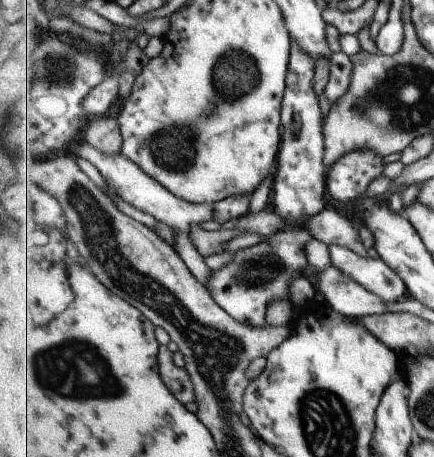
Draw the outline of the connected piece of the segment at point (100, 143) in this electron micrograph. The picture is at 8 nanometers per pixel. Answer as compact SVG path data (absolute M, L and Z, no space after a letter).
M114 117L91 119L84 133L84 141L98 152L107 155L120 154L123 149L123 131L118 119Z

